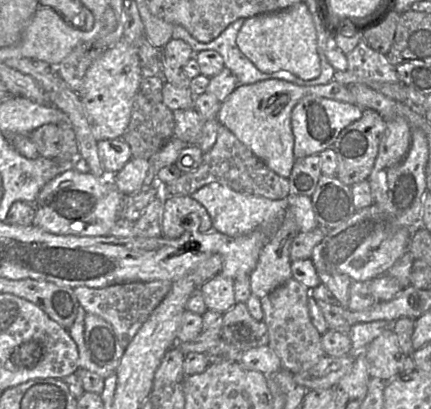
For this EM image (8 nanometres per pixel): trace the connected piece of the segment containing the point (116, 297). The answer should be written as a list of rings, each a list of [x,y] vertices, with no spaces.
[[[156,280],[114,284],[103,288],[77,287],[73,290],[79,305],[85,312],[97,315],[110,323],[121,345],[126,348],[166,297],[171,286],[172,282],[168,280]]]

